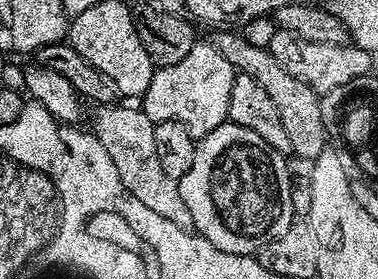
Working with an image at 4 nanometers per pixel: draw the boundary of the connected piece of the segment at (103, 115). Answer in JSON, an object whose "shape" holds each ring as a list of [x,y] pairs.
{"shape":[[[98,105],[91,130],[96,134],[99,144],[107,148],[107,156],[111,156],[112,162],[115,163],[119,180],[123,180],[123,188],[127,188],[127,192],[131,192],[135,200],[140,200],[144,206],[151,208],[151,212],[171,220],[171,224],[179,224],[179,228],[193,230],[191,211],[183,201],[178,179],[167,176],[167,172],[163,172],[163,167],[159,164],[159,156],[155,156],[155,123],[136,105],[117,105]]]}

